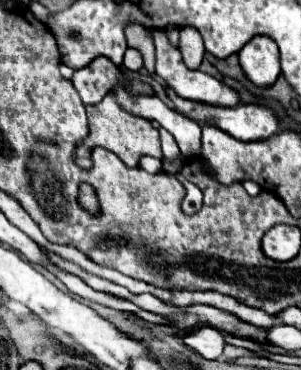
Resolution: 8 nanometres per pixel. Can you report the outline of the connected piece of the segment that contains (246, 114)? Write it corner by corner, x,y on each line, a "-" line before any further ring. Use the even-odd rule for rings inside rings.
166,88
168,92
168,98
174,102
174,110
194,122
198,122
200,126
208,124
208,126
214,126
226,134
230,134
232,138
236,140
242,140
242,142
256,142
256,140
266,140
270,138
272,134
276,134
278,130
278,118
272,110
264,108
264,106
254,106
254,104
240,104
240,106
234,106
234,108
220,108
220,106
198,106
198,102
182,102
182,98
176,98
176,94

